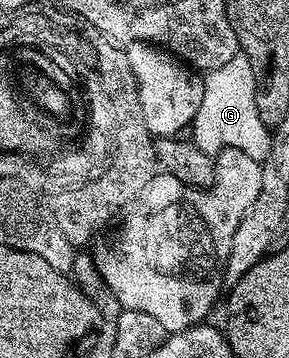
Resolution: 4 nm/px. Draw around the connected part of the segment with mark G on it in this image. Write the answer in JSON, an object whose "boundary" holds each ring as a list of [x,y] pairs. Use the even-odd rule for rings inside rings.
{"boundary":[[[242,54],[226,62],[225,65],[211,69],[203,79],[204,88],[202,103],[195,114],[195,118],[190,125],[190,138],[194,144],[202,149],[204,153],[214,156],[219,153],[221,148],[232,148],[242,150],[250,158],[263,161],[268,156],[272,148],[271,129],[261,122],[258,114],[256,102],[256,83],[254,82],[253,67]]]}

